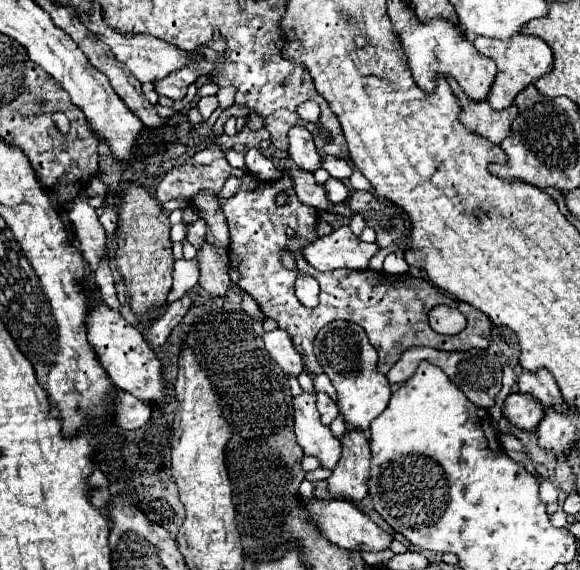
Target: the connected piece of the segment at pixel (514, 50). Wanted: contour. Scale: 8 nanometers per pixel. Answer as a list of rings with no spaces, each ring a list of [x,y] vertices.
[[[518,34],[516,38],[512,38],[512,42],[500,42],[500,40],[490,40],[484,36],[476,36],[474,46],[478,50],[478,54],[488,56],[496,62],[498,66],[498,74],[496,74],[496,86],[492,86],[492,94],[488,96],[488,104],[494,110],[504,110],[508,106],[514,104],[514,98],[528,88],[530,84],[534,84],[538,78],[546,76],[552,72],[552,50],[550,46],[546,46],[546,42],[540,42],[540,38],[526,38],[524,34]]]

